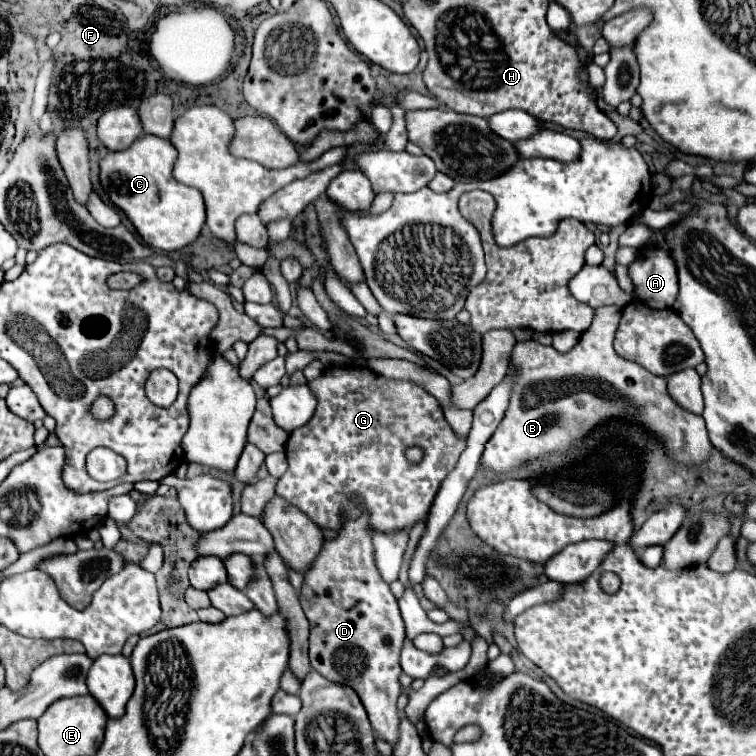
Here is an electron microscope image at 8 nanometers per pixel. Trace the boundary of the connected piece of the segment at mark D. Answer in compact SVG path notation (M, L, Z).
M360 516L358 520L346 520L338 536L334 540L324 542L320 556L316 558L312 568L304 574L300 602L306 618L310 620L312 668L330 682L342 682L354 688L368 712L376 736L394 744L398 740L398 724L400 724L396 700L402 694L402 686L398 682L398 676L402 674L400 650L406 636L398 602L390 592L390 586L380 578L374 566L374 546L372 546L372 534L368 530L368 516Z

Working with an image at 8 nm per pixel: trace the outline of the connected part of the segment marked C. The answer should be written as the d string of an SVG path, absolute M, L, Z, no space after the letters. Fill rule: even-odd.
M144 134L130 148L110 152L100 160L100 182L110 200L132 220L146 244L164 252L196 242L206 222L206 206L200 190L172 178L176 158L178 152L170 140Z

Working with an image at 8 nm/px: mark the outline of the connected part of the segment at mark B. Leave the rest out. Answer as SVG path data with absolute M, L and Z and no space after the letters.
M618 306L598 308L592 326L566 354L534 340L524 340L514 346L512 358L514 364L518 364L518 380L514 380L514 392L510 394L506 414L486 444L482 464L494 472L508 472L524 460L550 452L568 452L568 446L582 440L588 430L612 416L640 422L656 432L682 464L698 466L708 460L712 444L704 418L674 404L668 396L666 378L654 376L640 364L622 360L622 356L614 352L612 342L618 322Z

